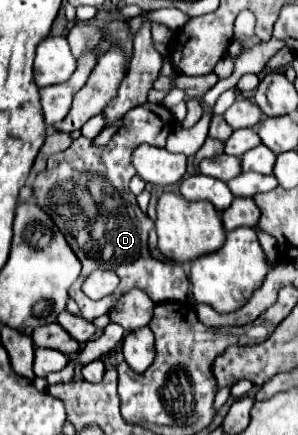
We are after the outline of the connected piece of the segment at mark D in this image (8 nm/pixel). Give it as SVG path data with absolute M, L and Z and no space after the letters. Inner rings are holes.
M144 103L132 107L124 115L122 127L114 133L108 145L94 147L90 139L76 139L64 153L50 157L48 169L36 175L32 185L36 203L50 211L54 225L66 235L70 247L82 263L82 273L78 281L70 287L70 297L78 303L84 319L94 321L96 317L108 313L118 295L126 293L132 287L142 289L154 303L164 301L186 301L188 299L188 277L184 269L176 263L164 263L154 259L148 251L148 233L154 227L154 221L140 211L136 197L130 193L128 183L136 175L132 165L132 153L138 145L150 143L154 147L164 147L166 137L174 129L174 121L168 109L158 109L160 105ZM60 163L72 163L70 173L60 169ZM74 205L74 207L70 207ZM104 207L104 231L92 231L98 215ZM94 269L110 269L120 277L116 295L100 301L88 299L80 285Z

